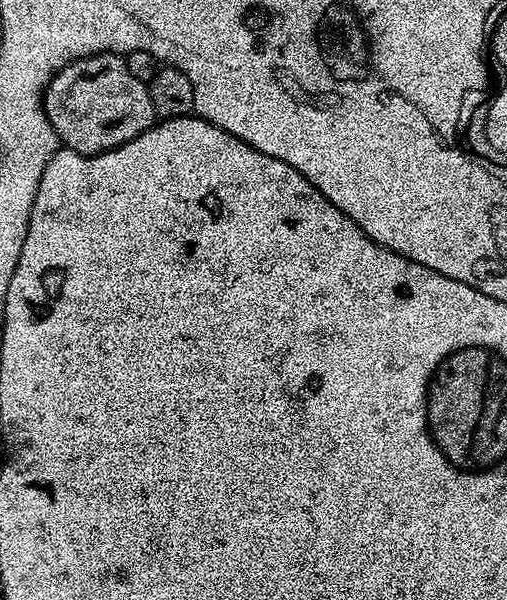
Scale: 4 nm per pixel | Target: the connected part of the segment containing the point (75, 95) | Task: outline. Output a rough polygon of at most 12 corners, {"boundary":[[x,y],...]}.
{"boundary":[[115,53],[72,61],[45,89],[48,122],[88,156],[157,118]]}

